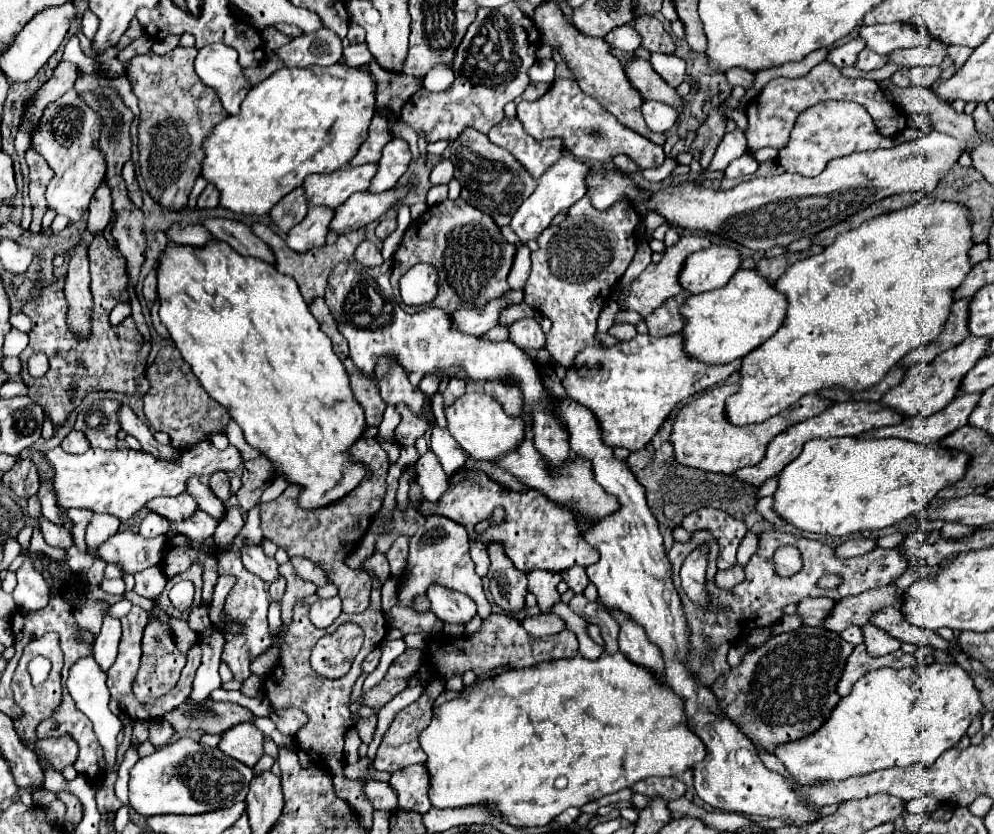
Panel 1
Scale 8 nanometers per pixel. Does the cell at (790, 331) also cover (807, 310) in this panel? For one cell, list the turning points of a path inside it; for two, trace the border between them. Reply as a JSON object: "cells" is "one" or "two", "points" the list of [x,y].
{"cells":"one","points":[[796,321]]}

